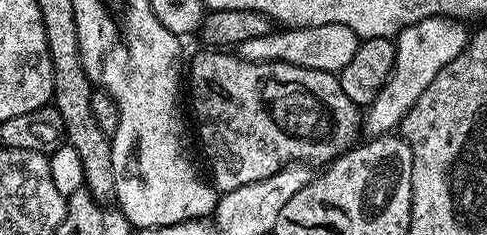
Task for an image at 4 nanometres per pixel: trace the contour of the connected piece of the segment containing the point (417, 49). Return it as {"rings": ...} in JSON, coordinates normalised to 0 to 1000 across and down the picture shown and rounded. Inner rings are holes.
{"rings":[[[871,77],[823,132],[811,166],[815,217],[811,272],[795,357],[782,383],[782,404],[747,472],[745,553],[752,574],[780,579],[805,570],[821,540],[825,511],[836,494],[840,464],[877,391],[877,357],[951,221],[963,183],[967,128],[961,128],[953,89],[934,77]]]}

